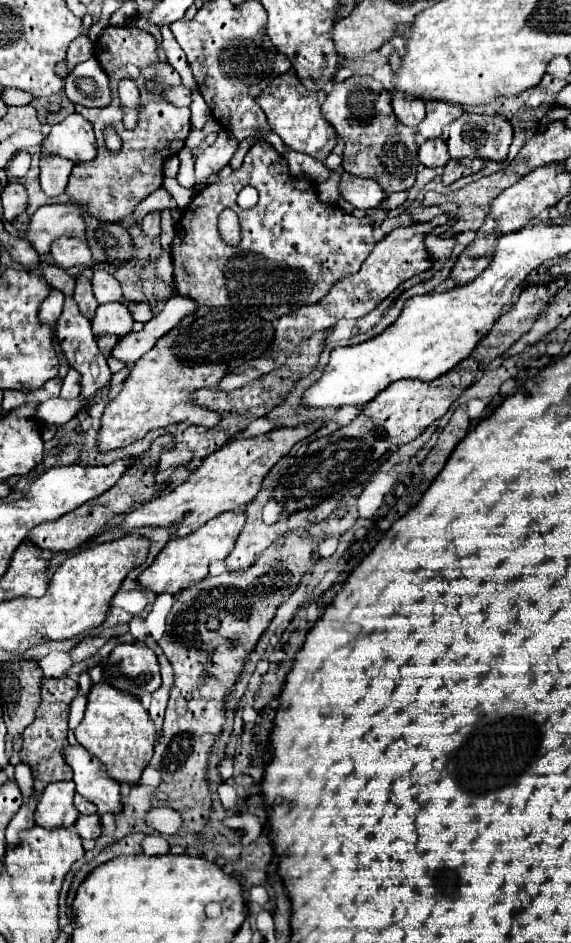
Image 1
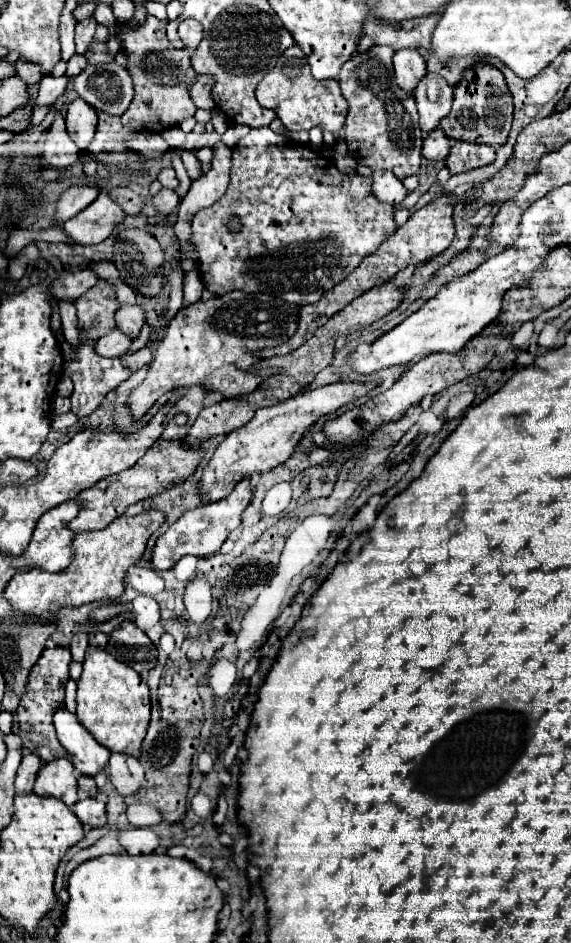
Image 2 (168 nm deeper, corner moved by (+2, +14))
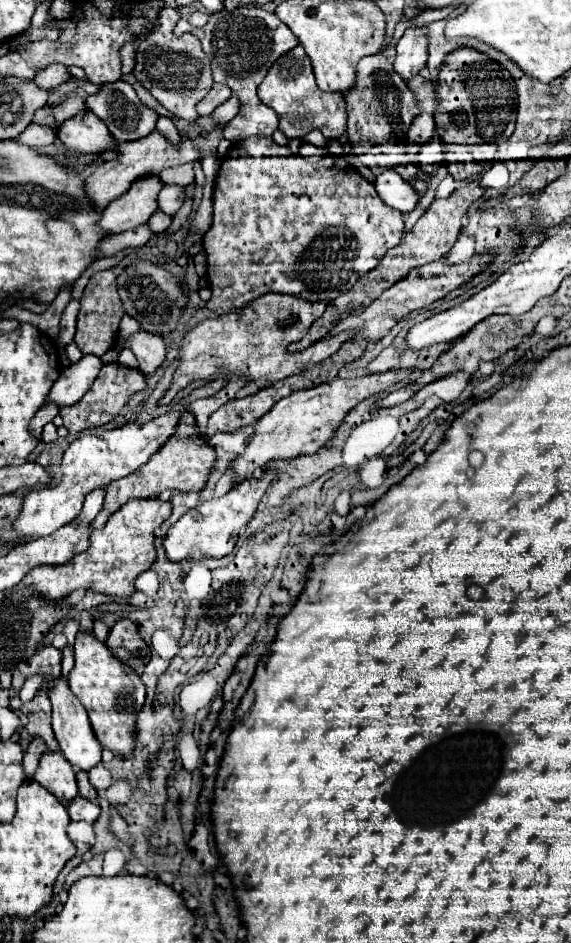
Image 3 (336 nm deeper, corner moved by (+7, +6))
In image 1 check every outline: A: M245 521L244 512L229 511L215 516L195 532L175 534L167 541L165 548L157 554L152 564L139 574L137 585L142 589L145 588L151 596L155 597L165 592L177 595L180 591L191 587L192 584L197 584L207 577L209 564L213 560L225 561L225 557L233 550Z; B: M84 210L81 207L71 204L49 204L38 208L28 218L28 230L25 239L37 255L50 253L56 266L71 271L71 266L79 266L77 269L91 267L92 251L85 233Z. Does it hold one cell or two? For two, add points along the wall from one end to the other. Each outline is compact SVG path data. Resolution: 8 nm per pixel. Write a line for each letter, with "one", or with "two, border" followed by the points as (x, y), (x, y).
A: one
B: two, border (86, 239), (61, 235), (51, 243), (49, 247), (50, 252)

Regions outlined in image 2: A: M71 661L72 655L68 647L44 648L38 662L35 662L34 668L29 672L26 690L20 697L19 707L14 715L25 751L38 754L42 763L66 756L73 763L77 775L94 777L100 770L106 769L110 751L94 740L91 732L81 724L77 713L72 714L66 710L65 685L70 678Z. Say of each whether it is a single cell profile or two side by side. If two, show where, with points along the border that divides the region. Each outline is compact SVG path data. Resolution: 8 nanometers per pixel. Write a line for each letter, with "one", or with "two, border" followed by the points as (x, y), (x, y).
A: two, border (64, 705), (61, 705), (54, 712), (53, 724), (56, 737), (64, 748), (66, 755)

